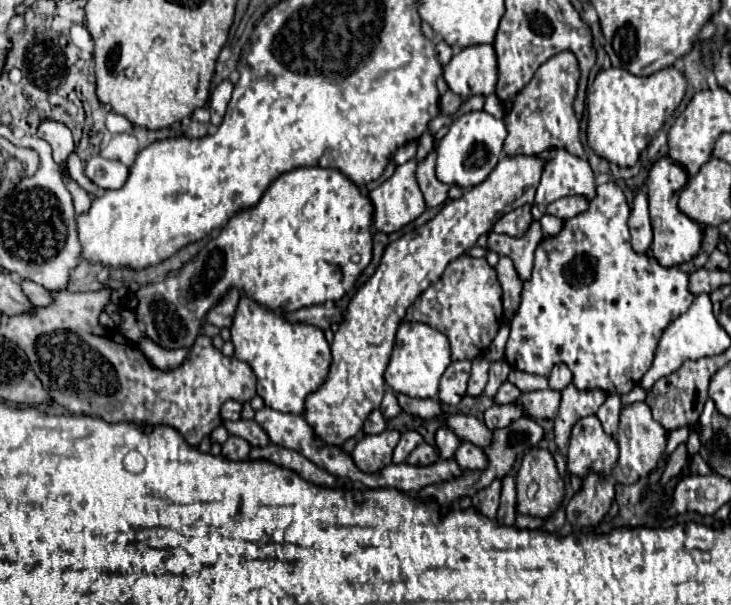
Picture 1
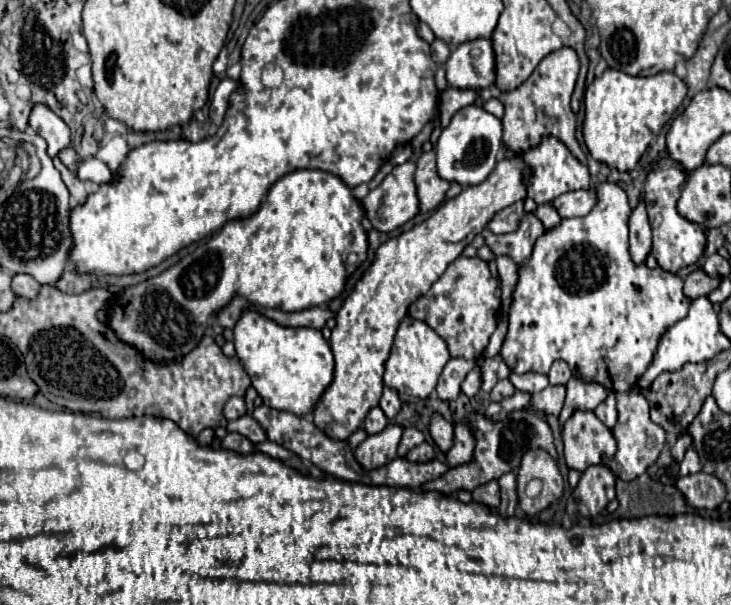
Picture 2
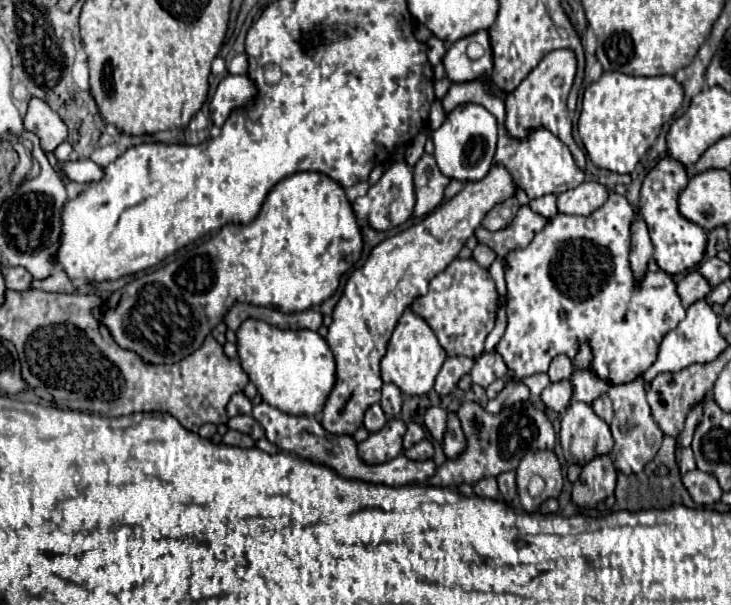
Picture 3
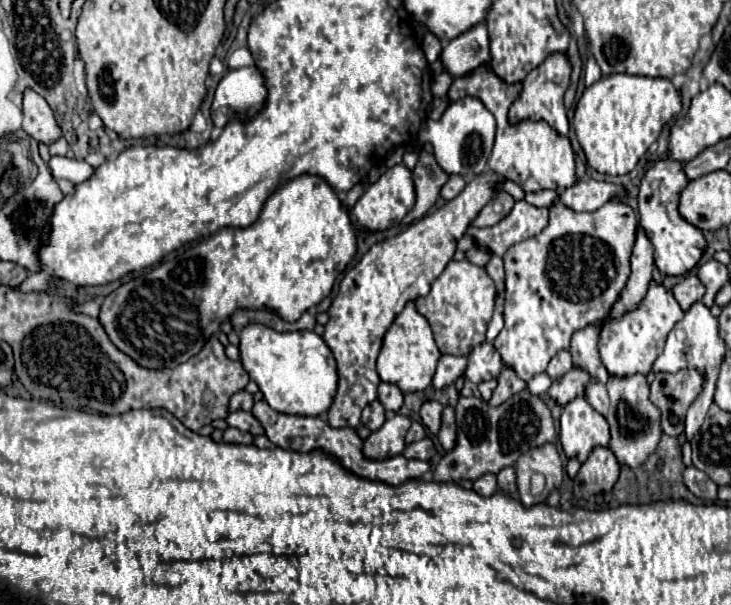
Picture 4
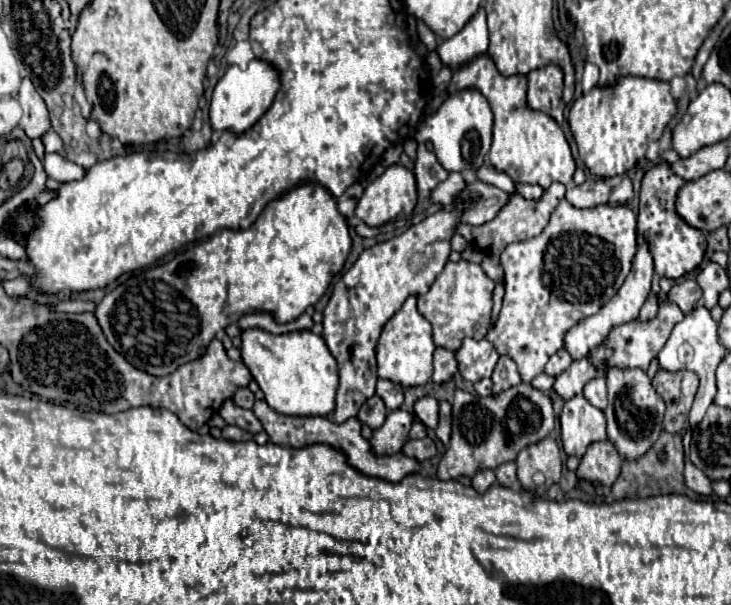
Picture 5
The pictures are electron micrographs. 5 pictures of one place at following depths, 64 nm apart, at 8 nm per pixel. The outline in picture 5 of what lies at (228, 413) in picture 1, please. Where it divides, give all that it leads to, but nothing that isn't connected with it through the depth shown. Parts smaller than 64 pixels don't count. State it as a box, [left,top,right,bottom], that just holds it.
[234,388,254,408]

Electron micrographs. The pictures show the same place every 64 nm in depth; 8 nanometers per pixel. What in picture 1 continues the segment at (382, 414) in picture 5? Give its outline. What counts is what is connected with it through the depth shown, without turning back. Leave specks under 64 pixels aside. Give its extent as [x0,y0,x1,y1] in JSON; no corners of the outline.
[364,410,386,434]

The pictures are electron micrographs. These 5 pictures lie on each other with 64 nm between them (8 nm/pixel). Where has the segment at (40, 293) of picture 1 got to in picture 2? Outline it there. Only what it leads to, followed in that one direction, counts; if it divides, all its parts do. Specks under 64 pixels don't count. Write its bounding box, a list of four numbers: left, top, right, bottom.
[12,274,40,298]

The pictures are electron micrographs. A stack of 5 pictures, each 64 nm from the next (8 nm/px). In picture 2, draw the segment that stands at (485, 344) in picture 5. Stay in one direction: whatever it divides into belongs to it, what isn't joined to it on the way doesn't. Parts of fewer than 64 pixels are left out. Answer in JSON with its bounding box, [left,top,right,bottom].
[480,358,498,392]

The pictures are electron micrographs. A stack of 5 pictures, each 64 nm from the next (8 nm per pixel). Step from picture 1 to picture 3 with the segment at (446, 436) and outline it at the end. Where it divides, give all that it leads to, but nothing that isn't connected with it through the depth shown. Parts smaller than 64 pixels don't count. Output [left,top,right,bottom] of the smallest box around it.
[424,406,446,442]

